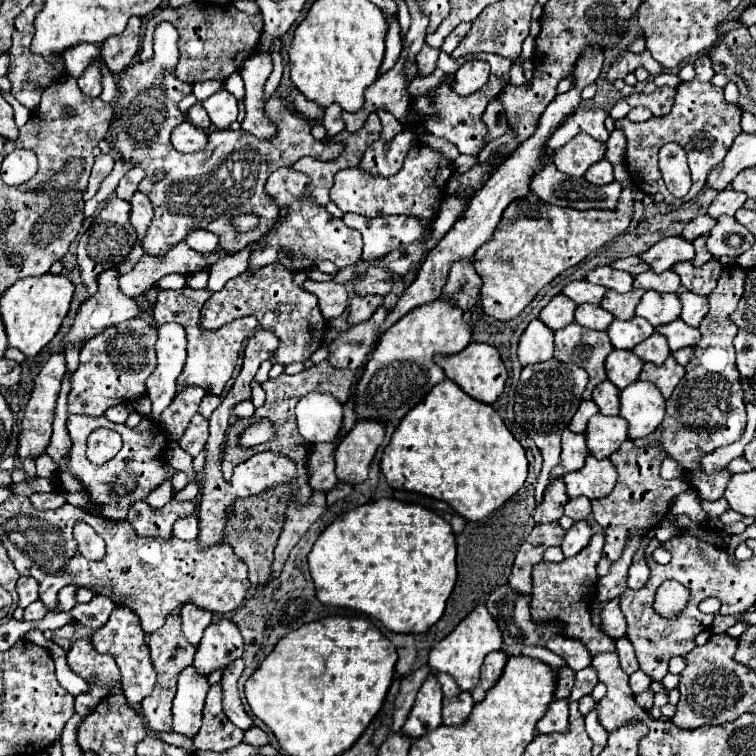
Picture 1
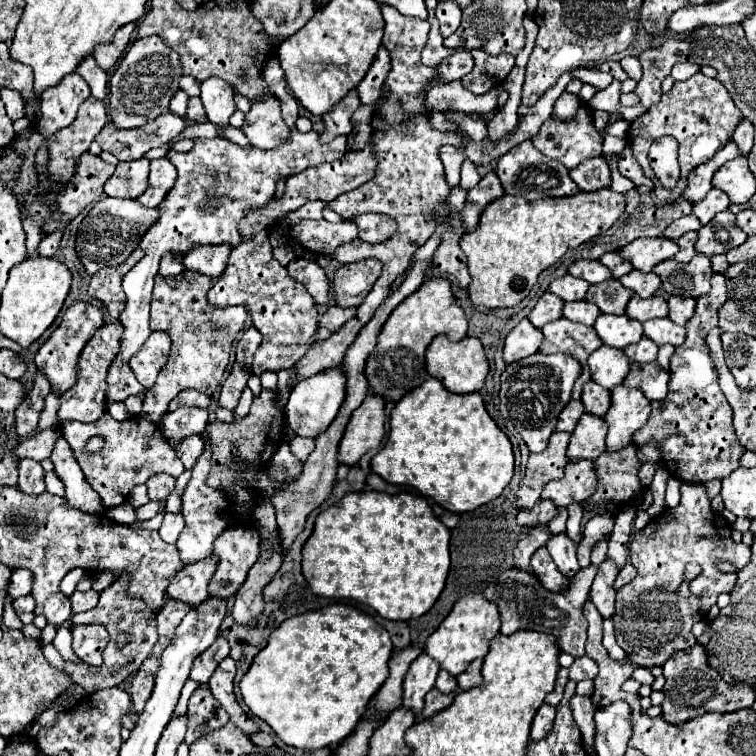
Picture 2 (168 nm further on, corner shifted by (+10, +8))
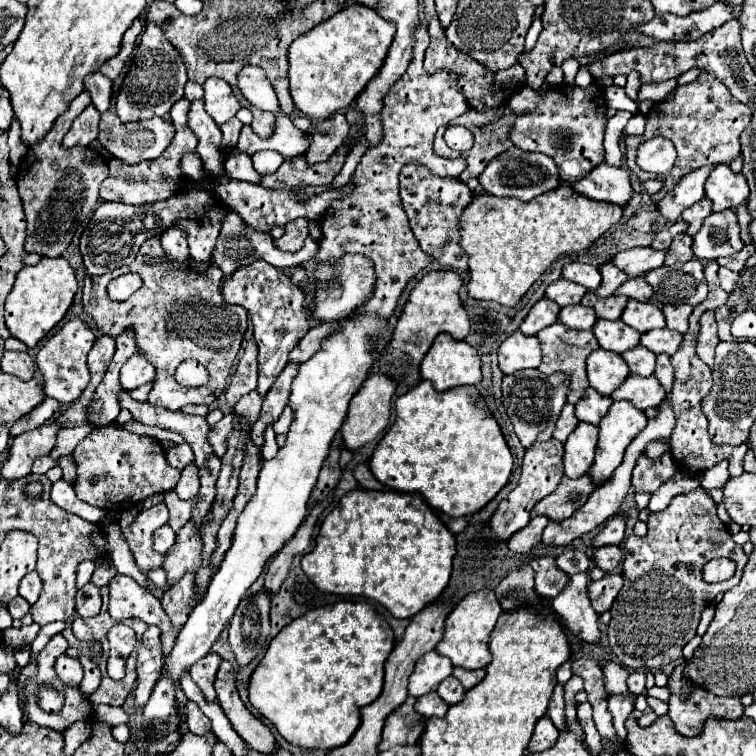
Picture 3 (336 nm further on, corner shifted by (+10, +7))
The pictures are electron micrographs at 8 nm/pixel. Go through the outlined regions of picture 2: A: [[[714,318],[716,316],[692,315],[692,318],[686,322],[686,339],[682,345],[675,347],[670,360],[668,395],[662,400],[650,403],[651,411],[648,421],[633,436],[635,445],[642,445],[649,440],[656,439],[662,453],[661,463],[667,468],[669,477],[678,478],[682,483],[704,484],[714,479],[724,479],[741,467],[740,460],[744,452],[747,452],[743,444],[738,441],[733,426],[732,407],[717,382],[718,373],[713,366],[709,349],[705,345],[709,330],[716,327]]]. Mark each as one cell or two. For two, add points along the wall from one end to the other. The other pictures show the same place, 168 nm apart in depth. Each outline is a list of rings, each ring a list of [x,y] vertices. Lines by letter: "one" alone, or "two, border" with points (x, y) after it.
A: one

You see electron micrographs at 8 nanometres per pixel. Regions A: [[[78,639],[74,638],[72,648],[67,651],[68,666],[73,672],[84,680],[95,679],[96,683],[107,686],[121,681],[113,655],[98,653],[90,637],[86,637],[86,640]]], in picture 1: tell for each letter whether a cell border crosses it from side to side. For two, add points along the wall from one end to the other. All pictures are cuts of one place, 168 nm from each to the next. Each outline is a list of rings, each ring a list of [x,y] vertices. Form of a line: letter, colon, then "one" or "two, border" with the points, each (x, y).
A: one

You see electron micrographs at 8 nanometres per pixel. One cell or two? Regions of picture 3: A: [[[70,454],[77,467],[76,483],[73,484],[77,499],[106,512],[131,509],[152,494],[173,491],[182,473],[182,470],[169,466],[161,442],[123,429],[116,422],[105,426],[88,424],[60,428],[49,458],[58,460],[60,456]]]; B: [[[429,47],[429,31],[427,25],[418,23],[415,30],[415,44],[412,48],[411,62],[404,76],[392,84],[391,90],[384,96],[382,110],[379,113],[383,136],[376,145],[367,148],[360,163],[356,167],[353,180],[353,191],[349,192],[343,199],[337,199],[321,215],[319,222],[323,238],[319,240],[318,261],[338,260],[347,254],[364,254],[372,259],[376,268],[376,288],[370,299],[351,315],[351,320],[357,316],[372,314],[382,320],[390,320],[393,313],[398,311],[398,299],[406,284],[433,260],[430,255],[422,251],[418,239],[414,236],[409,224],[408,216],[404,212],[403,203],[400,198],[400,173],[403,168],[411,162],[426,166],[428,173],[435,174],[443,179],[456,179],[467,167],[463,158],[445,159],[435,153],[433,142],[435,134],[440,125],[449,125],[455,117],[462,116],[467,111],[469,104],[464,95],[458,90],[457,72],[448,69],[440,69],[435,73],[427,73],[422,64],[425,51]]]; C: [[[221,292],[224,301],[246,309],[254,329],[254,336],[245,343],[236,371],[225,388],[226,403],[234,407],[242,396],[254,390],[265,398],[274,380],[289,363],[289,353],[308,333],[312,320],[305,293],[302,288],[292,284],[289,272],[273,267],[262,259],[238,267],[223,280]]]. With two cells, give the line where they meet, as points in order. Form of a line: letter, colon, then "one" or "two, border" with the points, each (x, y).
A: two, border (93, 426), (81, 440), (71, 453)
B: one
C: two, border (253, 338), (258, 350), (256, 355), (257, 389)

